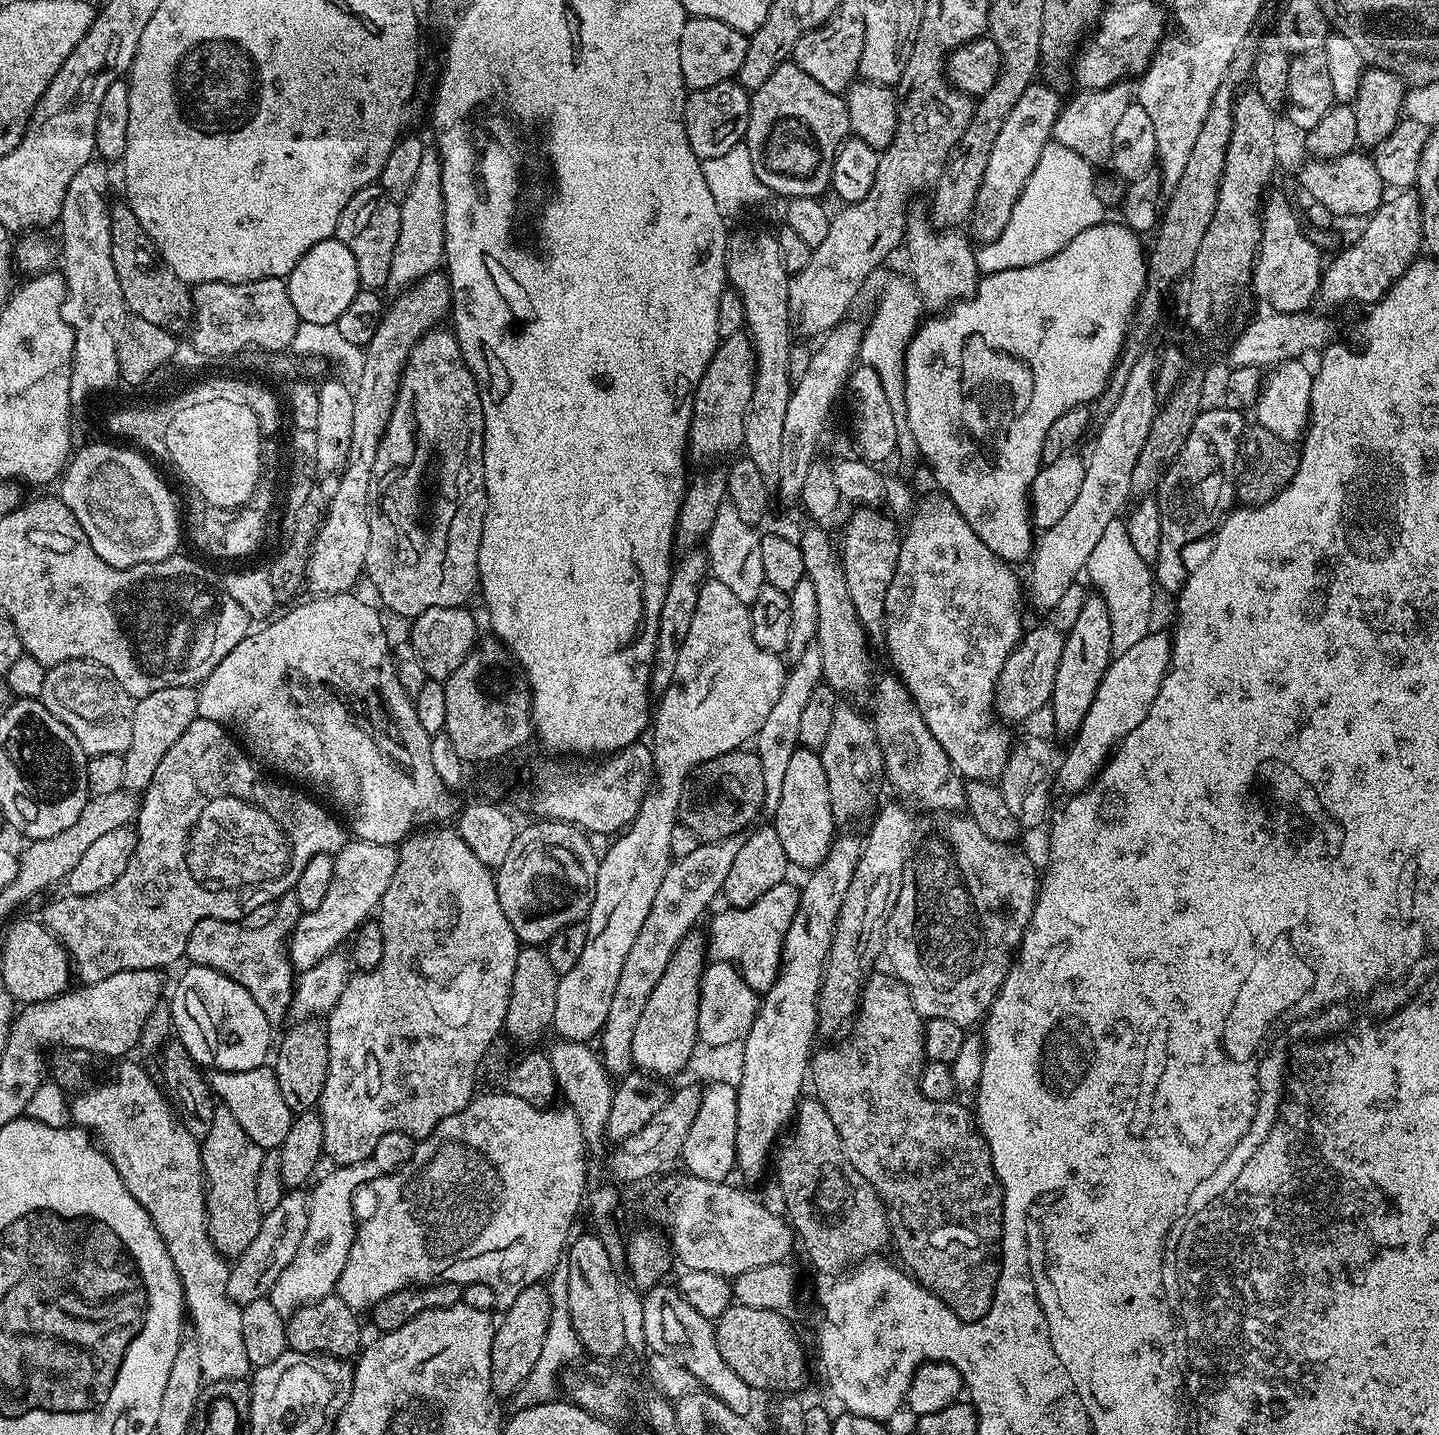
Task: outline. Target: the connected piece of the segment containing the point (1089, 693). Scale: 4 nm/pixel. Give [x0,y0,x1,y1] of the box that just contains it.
[1050,594,1113,738]

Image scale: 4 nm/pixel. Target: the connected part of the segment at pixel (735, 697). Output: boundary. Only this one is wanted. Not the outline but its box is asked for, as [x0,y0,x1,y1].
[551,578,786,1042]

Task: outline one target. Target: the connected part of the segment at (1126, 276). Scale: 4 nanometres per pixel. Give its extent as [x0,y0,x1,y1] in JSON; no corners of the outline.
[905,222,1146,566]

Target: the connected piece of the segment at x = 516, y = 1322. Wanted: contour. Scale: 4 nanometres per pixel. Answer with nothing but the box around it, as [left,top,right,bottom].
[490,1283,552,1397]

